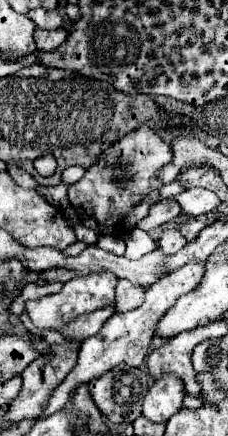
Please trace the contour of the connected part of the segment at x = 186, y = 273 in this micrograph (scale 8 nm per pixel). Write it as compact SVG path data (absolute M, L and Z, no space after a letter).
M190 261L190 263L182 265L182 267L178 267L176 271L170 271L166 277L162 277L162 279L156 281L154 285L146 287L146 291L144 291L144 303L142 303L138 309L128 311L128 313L114 313L114 315L102 325L102 329L100 329L96 335L84 339L84 341L80 343L80 353L78 353L78 363L76 363L76 367L74 367L74 369L66 375L66 379L54 389L54 393L50 395L50 399L48 399L48 403L46 403L46 407L42 409L42 413L40 413L38 419L50 417L50 415L56 413L58 409L62 409L62 407L70 401L72 393L74 393L80 385L86 385L86 383L90 383L92 379L102 377L108 369L112 369L112 367L116 367L116 365L120 365L120 363L130 365L130 367L140 367L142 361L144 361L144 357L148 355L150 341L152 341L152 337L150 337L150 325L154 325L154 321L160 317L160 313L166 311L166 309L170 309L170 305L174 305L174 301L176 301L182 293L188 293L190 289L198 287L198 283L202 281L204 271L206 271L206 261L204 261L204 263L200 263L200 261Z

